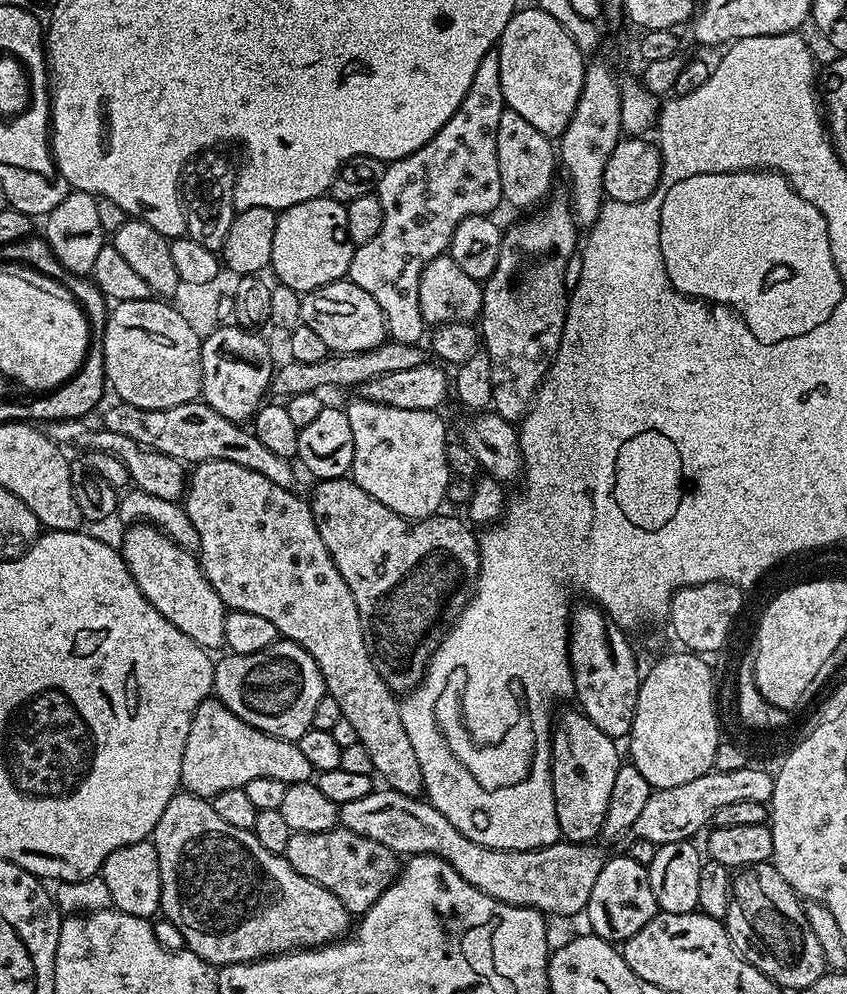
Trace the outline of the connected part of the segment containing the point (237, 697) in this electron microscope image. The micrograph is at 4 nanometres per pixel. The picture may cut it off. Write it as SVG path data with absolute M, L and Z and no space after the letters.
M277 638L266 650L258 650L254 654L224 654L221 660L217 659L212 674L212 686L215 699L220 700L242 722L262 730L268 736L277 736L279 740L291 740L295 742L306 734L306 730L312 727L314 718L314 706L326 694L324 679L310 654L302 646L298 646L292 640Z

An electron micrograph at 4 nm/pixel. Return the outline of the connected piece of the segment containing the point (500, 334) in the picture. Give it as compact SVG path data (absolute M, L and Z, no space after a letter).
M549 199L529 216L532 217L521 226L520 232L503 233L498 266L494 266L494 274L490 274L482 284L484 301L478 317L482 348L488 353L492 367L491 407L499 416L513 422L523 420L532 407L548 366L556 357L564 329L564 314L568 311L569 293L564 287L564 267L578 248L578 225L572 218L572 209L567 199Z

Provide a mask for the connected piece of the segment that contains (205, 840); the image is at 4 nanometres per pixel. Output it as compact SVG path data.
M177 791L166 802L166 810L162 810L150 839L158 850L158 866L162 870L160 912L180 931L183 947L208 964L263 960L265 956L333 943L349 931L350 914L330 890L310 882L310 878L302 878L286 857L266 850L253 832L224 822L205 797Z

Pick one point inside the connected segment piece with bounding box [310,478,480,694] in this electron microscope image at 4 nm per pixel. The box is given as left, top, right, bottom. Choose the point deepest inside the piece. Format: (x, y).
(410, 578)

